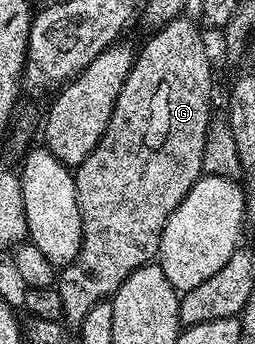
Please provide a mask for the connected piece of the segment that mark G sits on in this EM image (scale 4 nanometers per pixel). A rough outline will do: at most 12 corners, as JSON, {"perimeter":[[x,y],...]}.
{"perimeter":[[187,17],[133,59],[76,167],[80,324],[203,174],[213,62]]}

